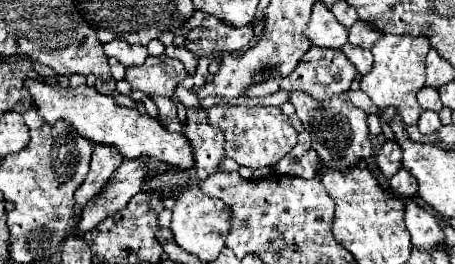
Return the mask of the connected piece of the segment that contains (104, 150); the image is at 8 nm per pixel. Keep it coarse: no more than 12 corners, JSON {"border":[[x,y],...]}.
{"border":[[94,145],[90,171],[74,193],[72,233],[122,163],[112,145]]}

